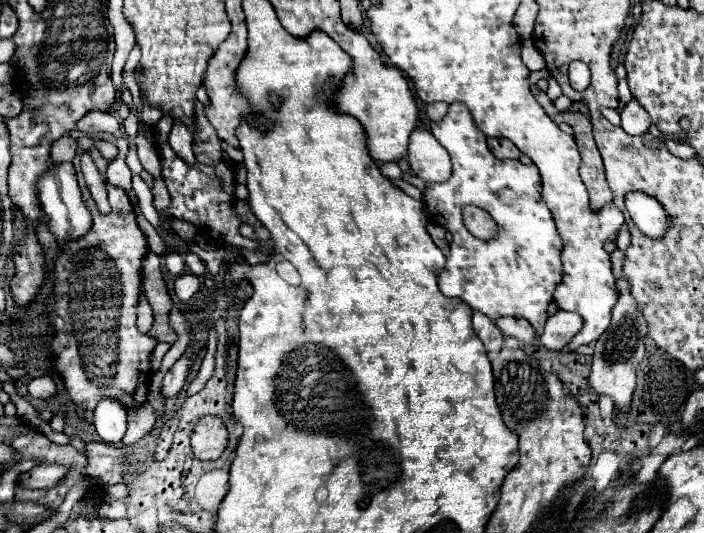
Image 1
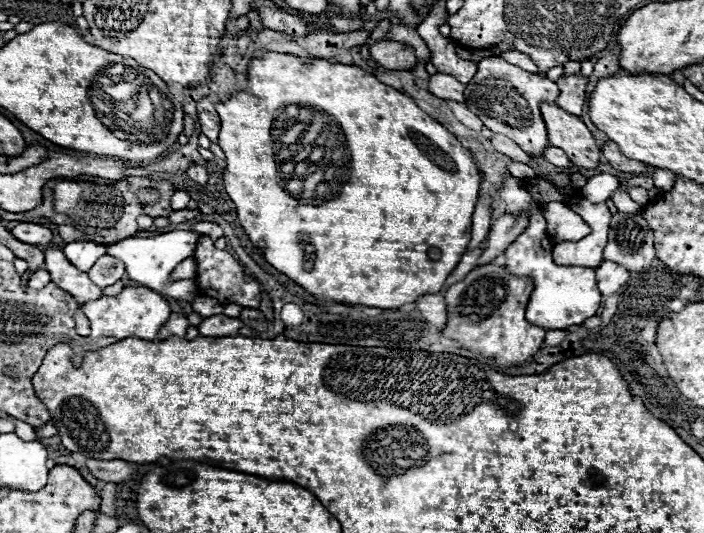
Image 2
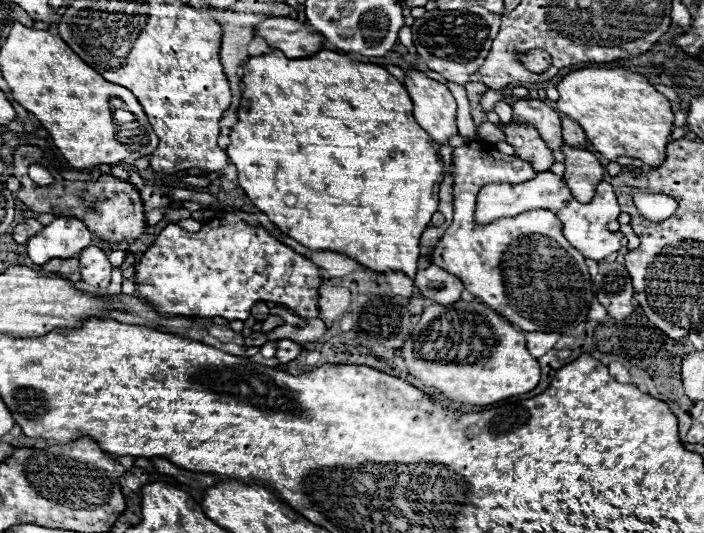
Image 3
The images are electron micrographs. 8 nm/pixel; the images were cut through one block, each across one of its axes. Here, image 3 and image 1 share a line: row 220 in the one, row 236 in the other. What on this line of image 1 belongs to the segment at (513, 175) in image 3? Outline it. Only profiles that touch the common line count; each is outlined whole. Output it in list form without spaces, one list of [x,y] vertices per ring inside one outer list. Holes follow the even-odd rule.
[[[460,102],[450,104],[448,114],[440,122],[430,122],[430,132],[436,136],[436,140],[448,150],[452,158],[452,176],[446,182],[428,182],[424,190],[424,206],[432,218],[434,224],[440,224],[444,230],[452,234],[450,242],[450,254],[446,258],[444,268],[438,274],[438,288],[444,296],[460,298],[466,302],[472,310],[478,310],[486,314],[490,320],[496,320],[498,316],[512,316],[512,318],[526,318],[534,330],[536,336],[542,336],[544,324],[548,318],[548,304],[552,302],[552,294],[556,286],[562,282],[562,238],[554,226],[554,218],[546,204],[542,204],[542,186],[540,186],[540,174],[538,168],[524,166],[518,160],[500,160],[496,158],[488,146],[486,136],[482,130],[478,130],[472,114],[468,108]],[[462,206],[478,206],[486,210],[494,218],[498,226],[498,234],[492,240],[480,240],[474,238],[466,226],[462,224]]]

